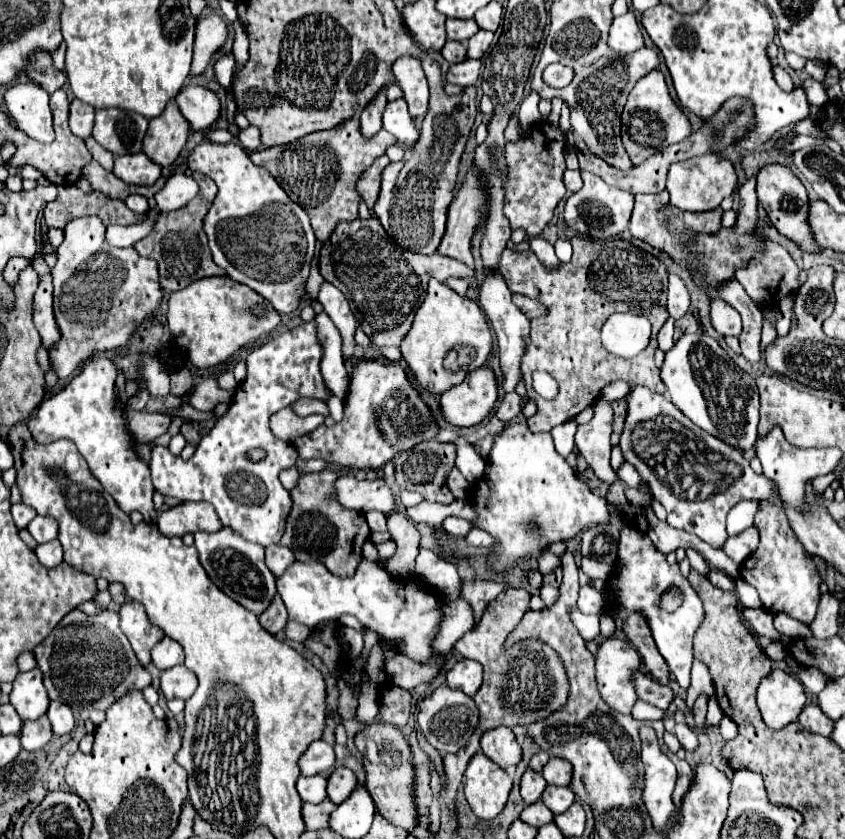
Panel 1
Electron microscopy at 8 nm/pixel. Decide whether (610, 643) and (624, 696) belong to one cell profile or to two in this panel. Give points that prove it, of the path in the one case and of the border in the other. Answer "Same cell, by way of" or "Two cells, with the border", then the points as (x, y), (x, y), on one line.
Same cell, by way of (613, 672)

